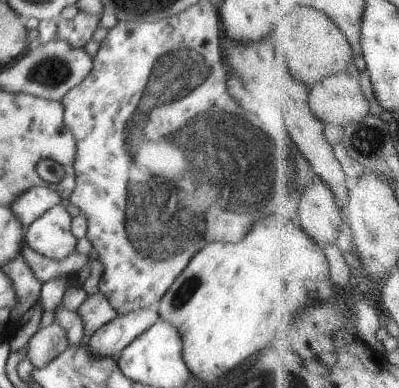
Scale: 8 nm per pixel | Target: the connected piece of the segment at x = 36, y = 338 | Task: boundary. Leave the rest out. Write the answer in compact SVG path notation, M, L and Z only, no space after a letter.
M59 324L40 328L27 344L26 358L34 368L43 368L69 347L67 332Z

